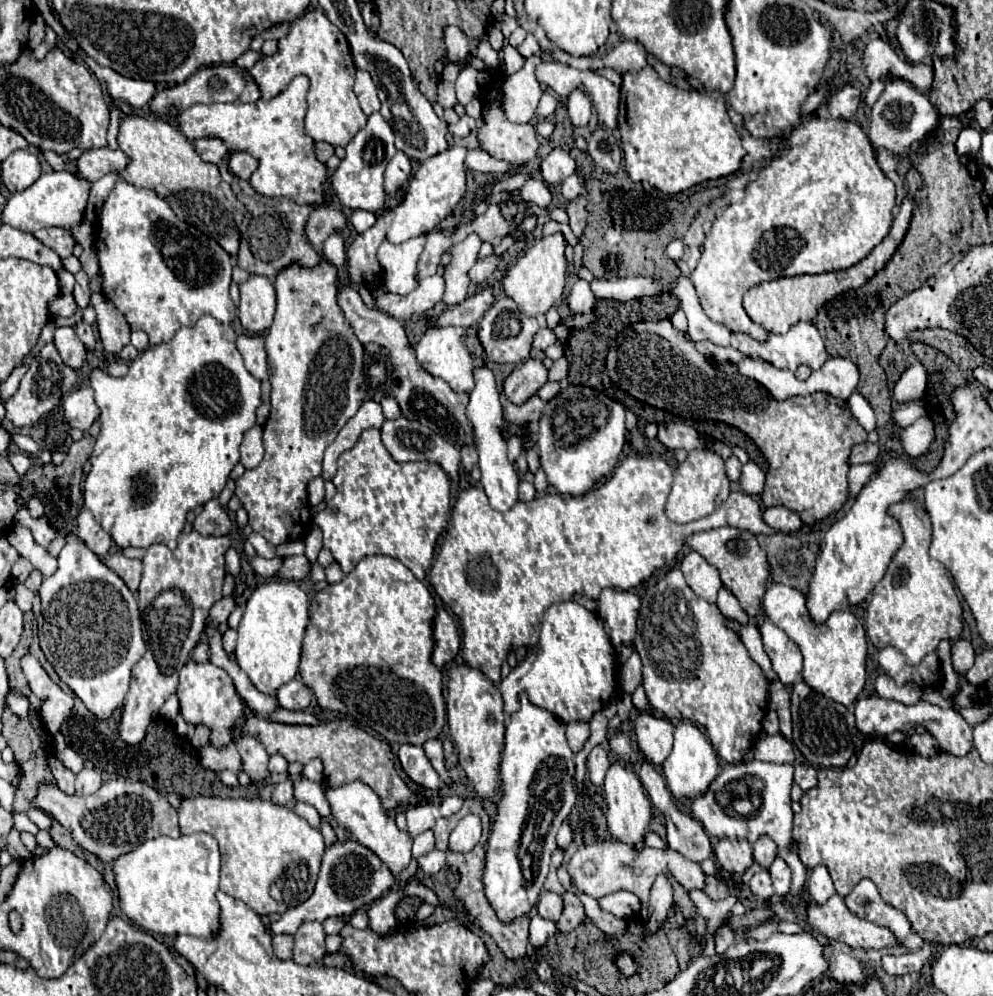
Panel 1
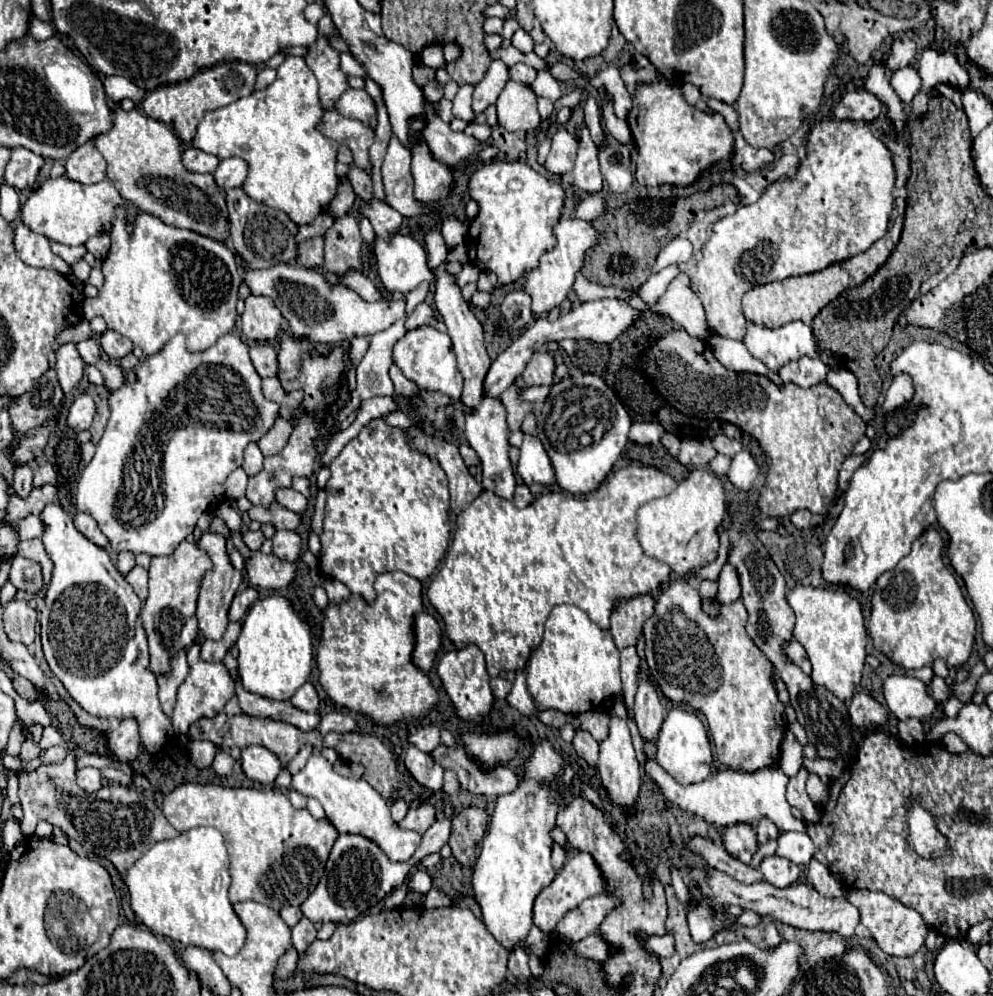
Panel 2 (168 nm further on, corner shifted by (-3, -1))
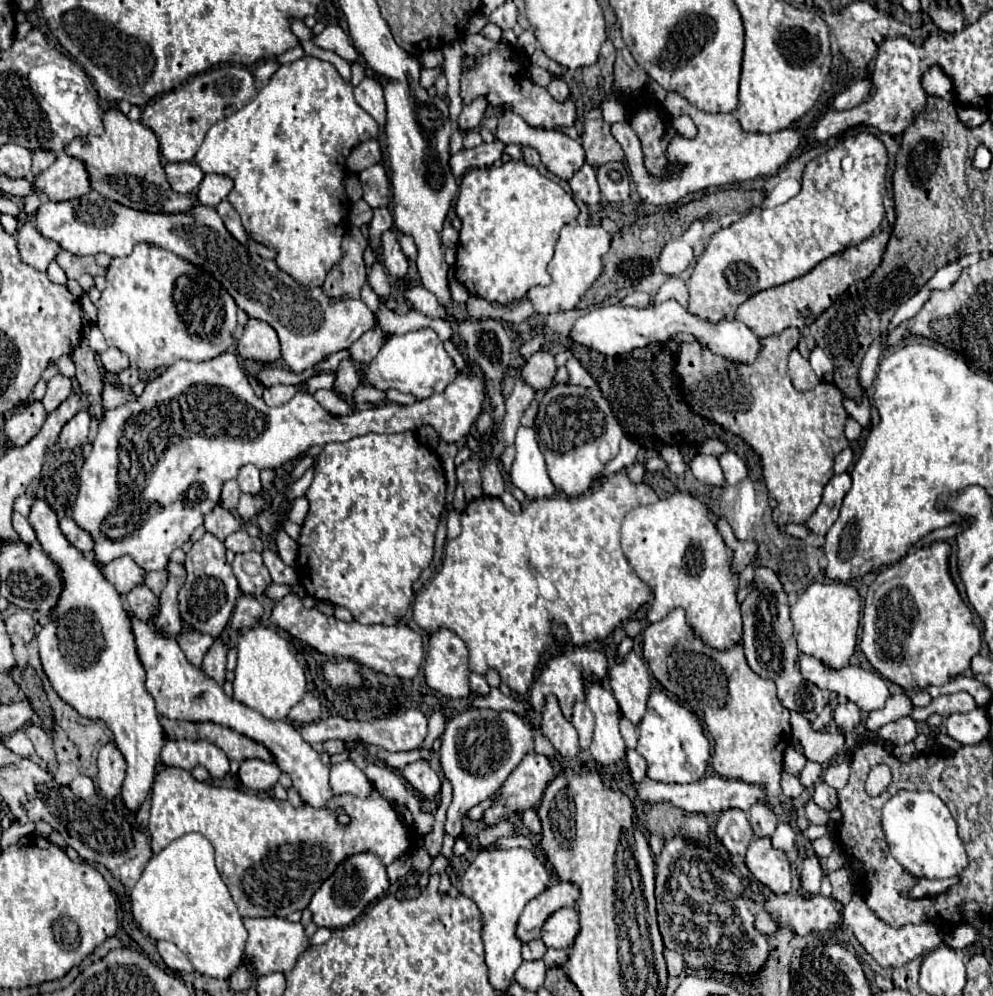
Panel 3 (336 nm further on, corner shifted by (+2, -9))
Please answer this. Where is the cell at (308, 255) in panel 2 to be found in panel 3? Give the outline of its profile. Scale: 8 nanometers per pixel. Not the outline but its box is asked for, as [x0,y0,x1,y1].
[193,57,379,287]

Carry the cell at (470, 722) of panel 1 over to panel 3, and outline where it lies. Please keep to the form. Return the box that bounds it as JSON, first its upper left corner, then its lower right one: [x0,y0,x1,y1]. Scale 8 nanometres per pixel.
[423,627,469,699]

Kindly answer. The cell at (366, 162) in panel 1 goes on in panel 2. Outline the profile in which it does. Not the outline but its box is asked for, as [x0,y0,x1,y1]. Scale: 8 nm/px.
[360,197,402,239]

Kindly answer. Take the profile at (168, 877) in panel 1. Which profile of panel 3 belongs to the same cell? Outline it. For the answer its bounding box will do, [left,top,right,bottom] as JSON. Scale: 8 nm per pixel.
[131,833,247,979]

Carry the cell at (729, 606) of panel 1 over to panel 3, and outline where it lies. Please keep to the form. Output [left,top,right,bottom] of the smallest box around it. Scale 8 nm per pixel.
[717,517,757,573]

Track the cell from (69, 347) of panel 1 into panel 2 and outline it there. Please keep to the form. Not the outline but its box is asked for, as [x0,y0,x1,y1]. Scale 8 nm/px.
[56,343,84,395]

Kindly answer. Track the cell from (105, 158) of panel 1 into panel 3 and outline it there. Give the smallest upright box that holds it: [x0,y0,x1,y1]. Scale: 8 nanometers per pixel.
[27,153,91,201]

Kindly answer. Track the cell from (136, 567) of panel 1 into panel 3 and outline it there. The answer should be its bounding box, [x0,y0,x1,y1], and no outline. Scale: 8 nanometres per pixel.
[125,585,159,621]

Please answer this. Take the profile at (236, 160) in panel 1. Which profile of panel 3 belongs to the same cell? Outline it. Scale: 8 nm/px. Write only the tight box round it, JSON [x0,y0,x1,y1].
[197,175,233,207]

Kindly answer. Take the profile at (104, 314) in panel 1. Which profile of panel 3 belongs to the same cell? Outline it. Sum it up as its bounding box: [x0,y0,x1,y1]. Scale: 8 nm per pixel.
[101,347,129,373]

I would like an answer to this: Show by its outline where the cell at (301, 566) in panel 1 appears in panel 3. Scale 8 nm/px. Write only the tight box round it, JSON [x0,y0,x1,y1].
[233,551,271,597]

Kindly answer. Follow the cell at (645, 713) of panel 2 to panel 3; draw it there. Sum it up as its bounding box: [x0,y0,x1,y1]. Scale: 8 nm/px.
[609,651,651,725]

